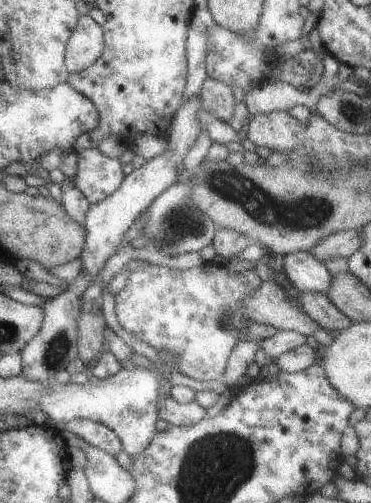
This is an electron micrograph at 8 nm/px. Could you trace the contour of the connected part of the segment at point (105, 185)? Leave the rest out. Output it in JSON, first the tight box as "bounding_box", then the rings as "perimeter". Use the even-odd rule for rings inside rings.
{"bounding_box":[76,148,126,204],"perimeter":[[[98,148],[79,149],[76,187],[90,204],[102,202],[111,196],[126,178],[120,158],[107,158]]]}

